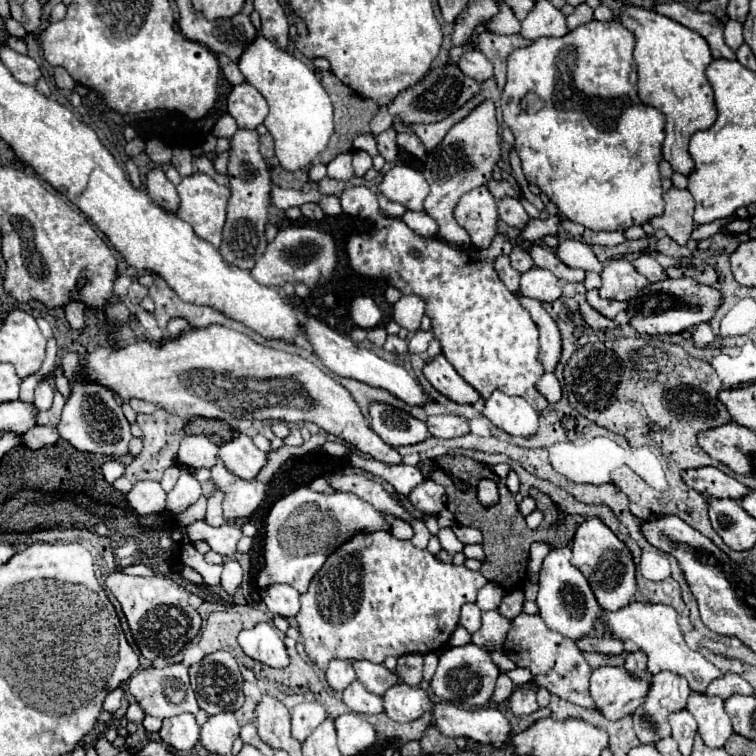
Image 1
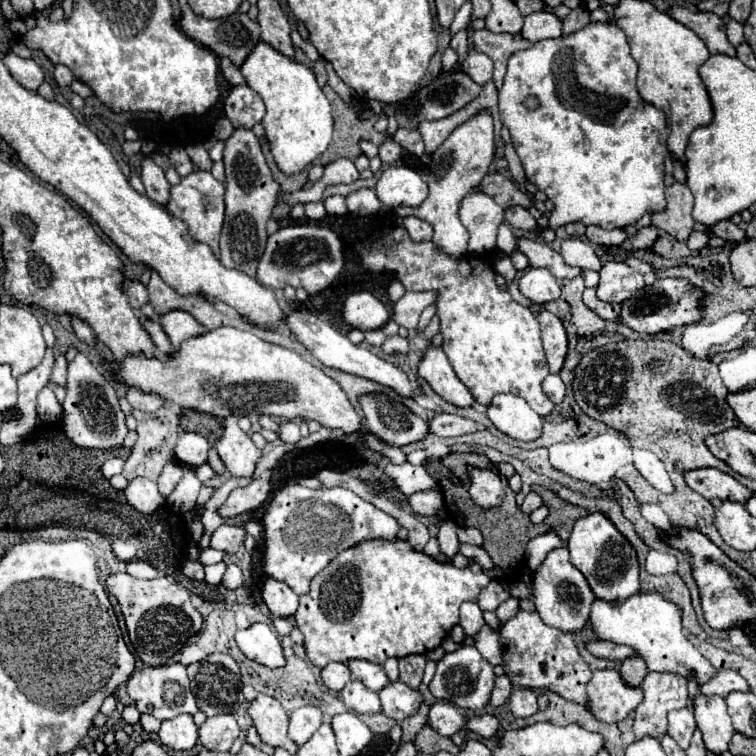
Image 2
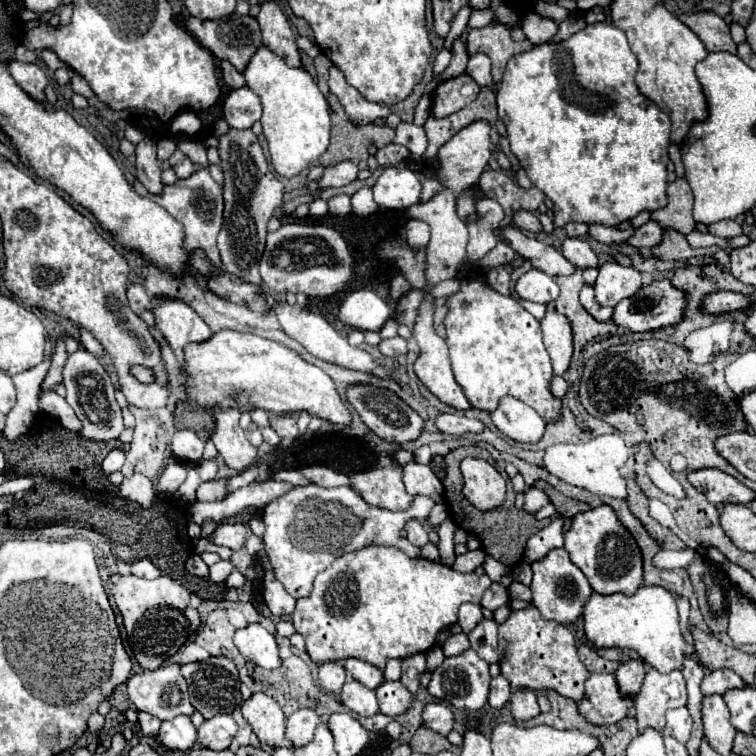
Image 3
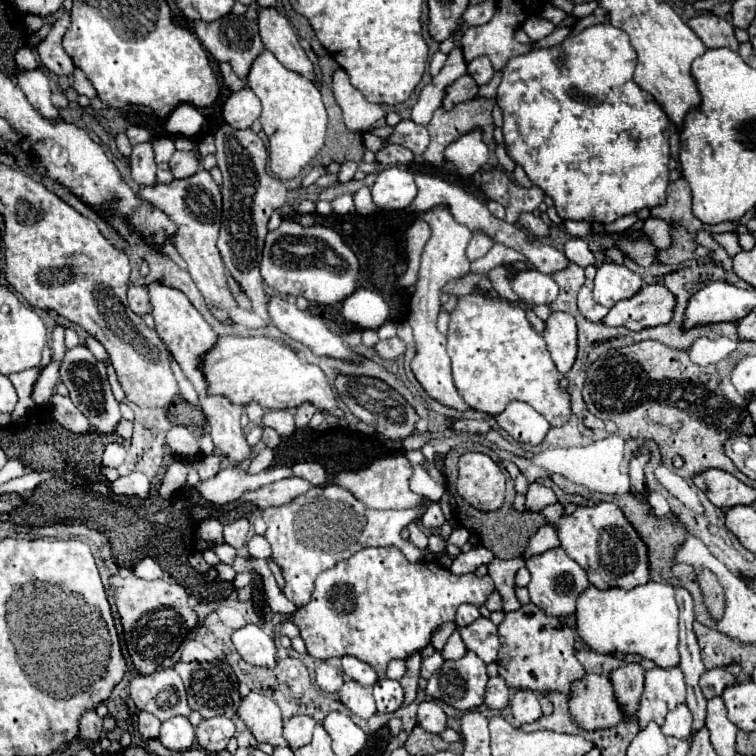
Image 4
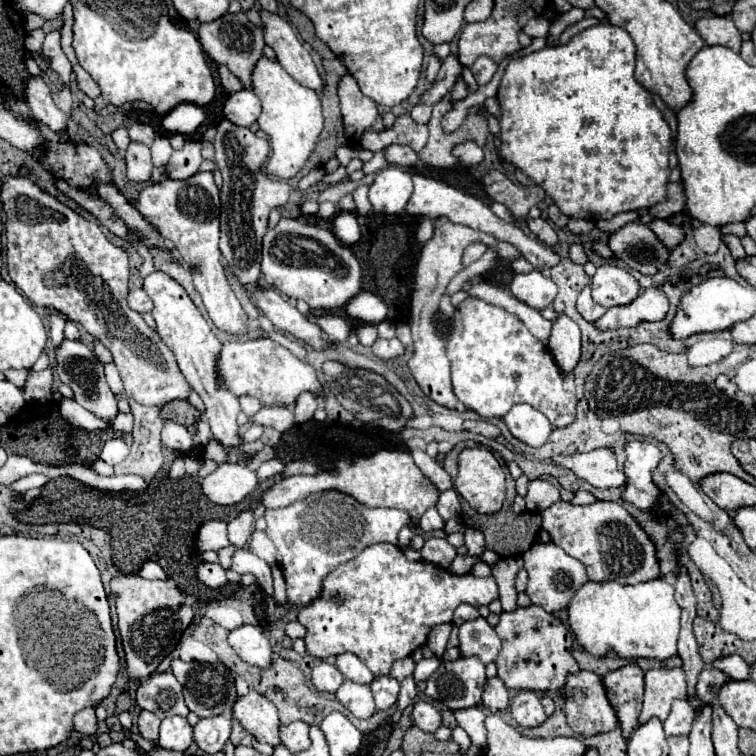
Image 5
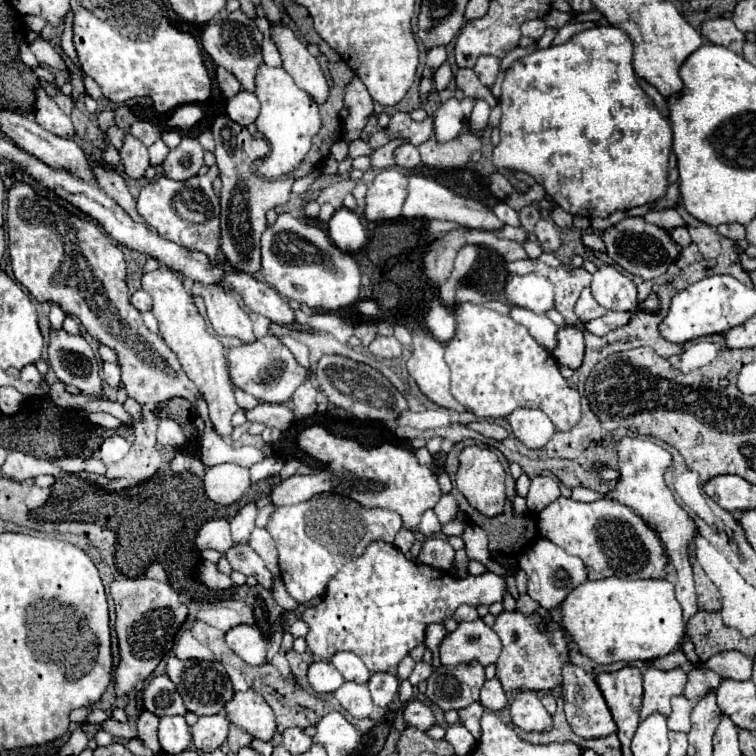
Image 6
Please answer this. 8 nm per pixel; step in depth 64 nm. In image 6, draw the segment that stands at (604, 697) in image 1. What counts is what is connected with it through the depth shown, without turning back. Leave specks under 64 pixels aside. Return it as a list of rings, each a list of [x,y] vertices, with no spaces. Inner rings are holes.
[[[568,664],[568,666],[564,666],[562,676],[564,676],[564,682],[562,682],[564,712],[566,712],[568,724],[572,726],[572,732],[582,738],[602,738],[602,736],[612,734],[616,730],[616,724],[614,724],[610,708],[608,708],[598,684],[596,684],[594,674],[586,672],[574,664]]]

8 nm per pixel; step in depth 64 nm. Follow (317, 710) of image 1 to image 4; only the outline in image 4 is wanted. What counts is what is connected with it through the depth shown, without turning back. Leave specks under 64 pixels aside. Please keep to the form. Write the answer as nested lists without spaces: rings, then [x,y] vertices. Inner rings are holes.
[[[300,714],[300,716],[292,716],[286,724],[284,724],[284,738],[288,740],[288,746],[292,750],[306,746],[312,740],[312,730],[318,722],[308,716],[308,714]]]

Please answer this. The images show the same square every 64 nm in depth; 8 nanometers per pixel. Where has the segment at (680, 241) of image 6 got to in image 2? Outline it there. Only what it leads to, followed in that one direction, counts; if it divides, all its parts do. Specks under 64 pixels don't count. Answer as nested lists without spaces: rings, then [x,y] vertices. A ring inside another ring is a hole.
[[[648,226],[648,228],[638,230],[636,236],[626,238],[620,248],[624,248],[624,250],[646,250],[646,248],[650,248],[654,244],[656,238],[658,238],[658,228],[656,226]]]

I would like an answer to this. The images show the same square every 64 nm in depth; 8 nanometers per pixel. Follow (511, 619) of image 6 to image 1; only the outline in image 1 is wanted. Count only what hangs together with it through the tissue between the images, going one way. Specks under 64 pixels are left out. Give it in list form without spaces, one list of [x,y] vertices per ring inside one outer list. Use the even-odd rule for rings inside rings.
[[[520,614],[518,618],[514,618],[512,628],[506,636],[504,652],[508,652],[508,656],[516,662],[516,666],[528,668],[534,674],[536,686],[548,688],[552,694],[572,704],[578,704],[582,708],[590,708],[590,710],[598,708],[588,692],[588,678],[590,678],[592,668],[588,666],[584,654],[574,644],[574,640],[562,636],[560,632],[550,630],[540,616]]]

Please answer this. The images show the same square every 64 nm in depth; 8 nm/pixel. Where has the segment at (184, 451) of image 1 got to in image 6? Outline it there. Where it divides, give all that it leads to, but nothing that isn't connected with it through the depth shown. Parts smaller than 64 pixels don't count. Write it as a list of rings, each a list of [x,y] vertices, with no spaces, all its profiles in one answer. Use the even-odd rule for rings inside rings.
[[[162,418],[160,420],[160,428],[158,428],[158,442],[162,446],[170,446],[170,448],[182,448],[188,440],[184,430],[180,428],[180,424],[176,424],[170,418]]]

